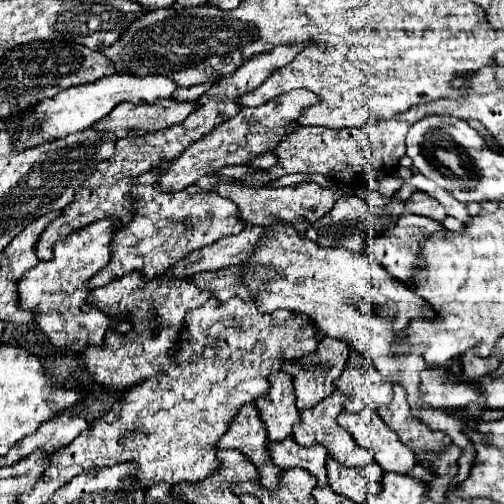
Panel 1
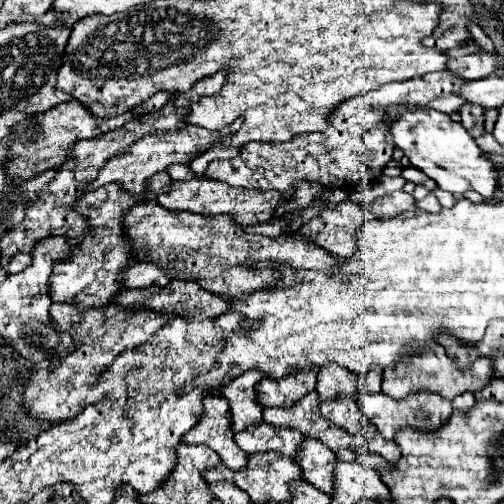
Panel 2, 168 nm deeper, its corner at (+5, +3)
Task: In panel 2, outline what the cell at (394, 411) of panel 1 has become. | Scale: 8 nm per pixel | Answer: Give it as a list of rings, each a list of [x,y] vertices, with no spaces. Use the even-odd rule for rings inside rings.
[[[381,392],[377,394],[357,394],[359,398],[359,404],[361,404],[361,410],[365,412],[367,418],[371,418],[371,422],[375,422],[377,430],[387,438],[387,440],[393,440],[395,432],[399,428],[405,428],[405,426],[411,426],[415,430],[439,430],[441,426],[445,426],[449,422],[449,416],[453,412],[451,408],[451,402],[437,396],[437,394],[421,394],[419,398],[415,396],[407,396],[405,400],[383,400],[381,398]]]

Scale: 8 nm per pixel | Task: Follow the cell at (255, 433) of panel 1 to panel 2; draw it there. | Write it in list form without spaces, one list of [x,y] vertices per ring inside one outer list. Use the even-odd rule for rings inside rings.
[[[219,394],[205,398],[205,418],[201,418],[201,422],[189,430],[189,434],[185,434],[183,442],[209,446],[231,470],[247,468],[249,456],[237,446],[235,432],[231,430],[229,402]]]

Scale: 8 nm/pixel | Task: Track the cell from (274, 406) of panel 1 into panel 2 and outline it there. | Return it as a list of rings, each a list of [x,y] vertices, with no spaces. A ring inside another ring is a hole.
[[[249,370],[237,378],[233,378],[227,386],[223,386],[221,396],[229,400],[233,414],[233,430],[247,430],[253,424],[263,422],[263,406],[257,402],[257,382],[263,380],[265,374],[257,370]]]

